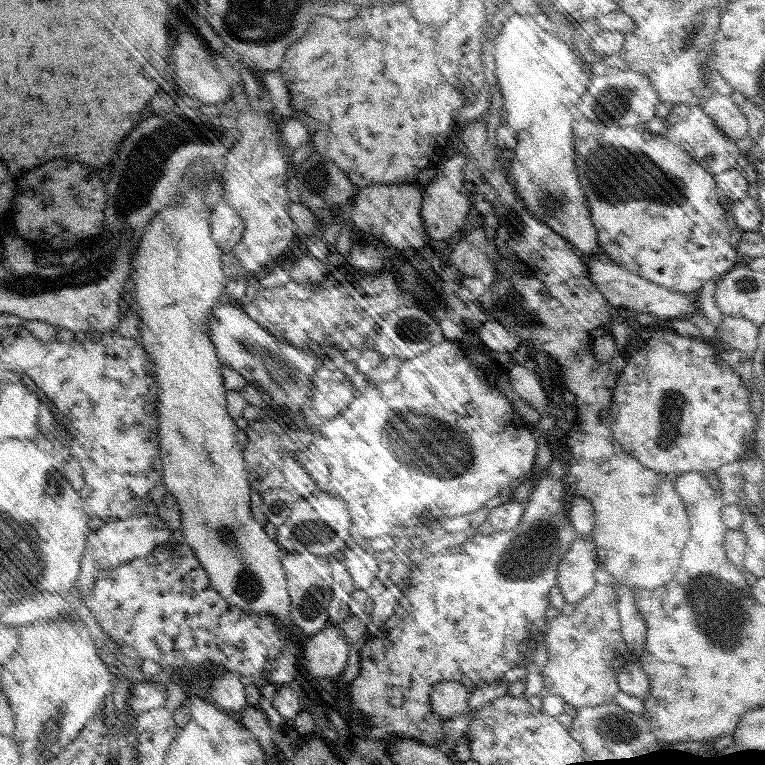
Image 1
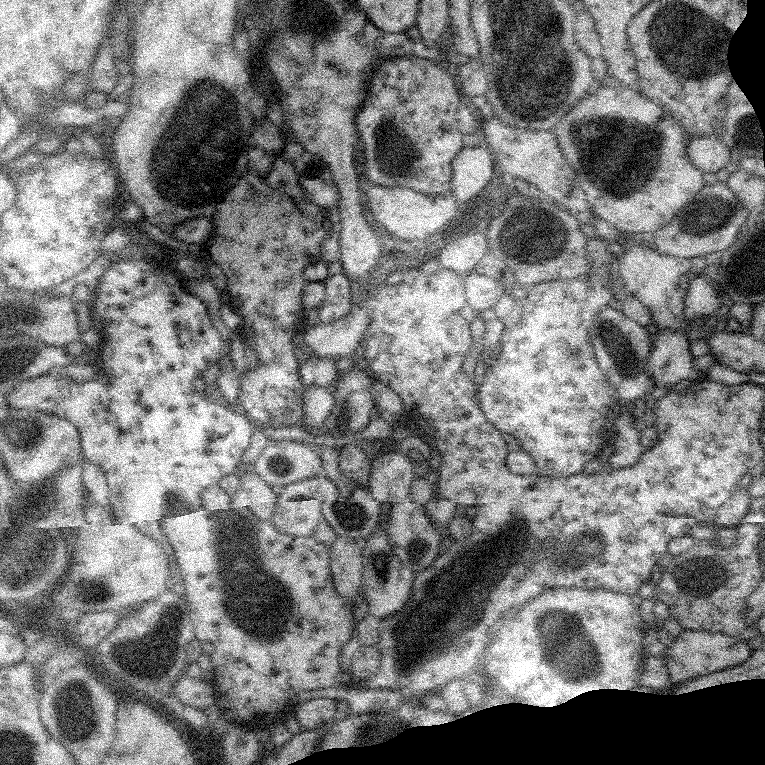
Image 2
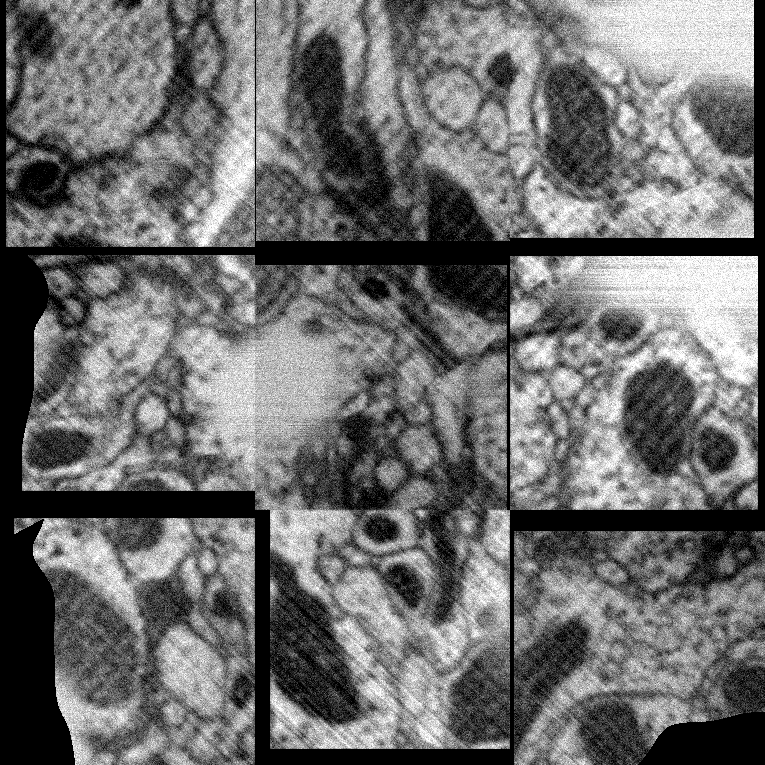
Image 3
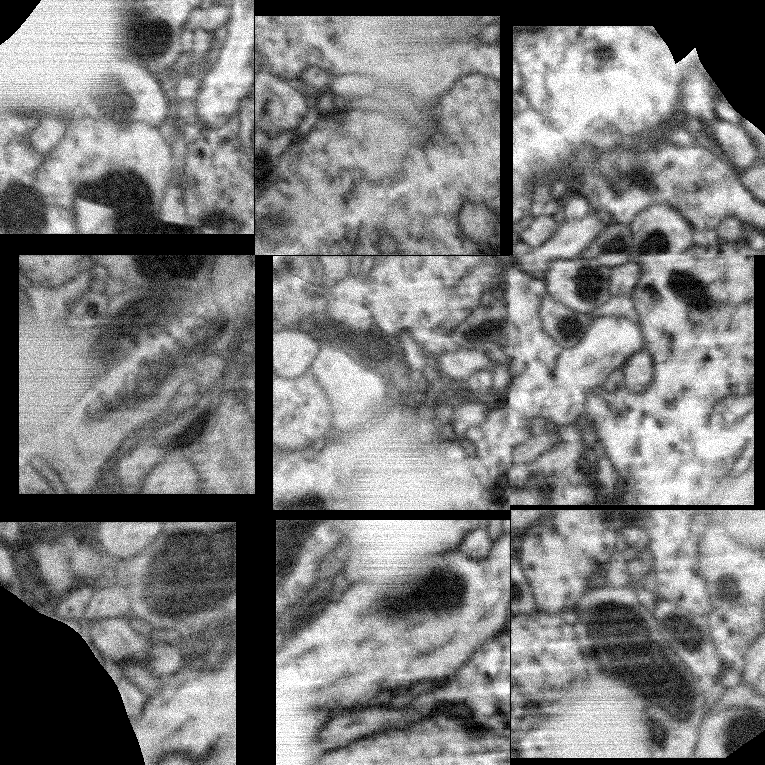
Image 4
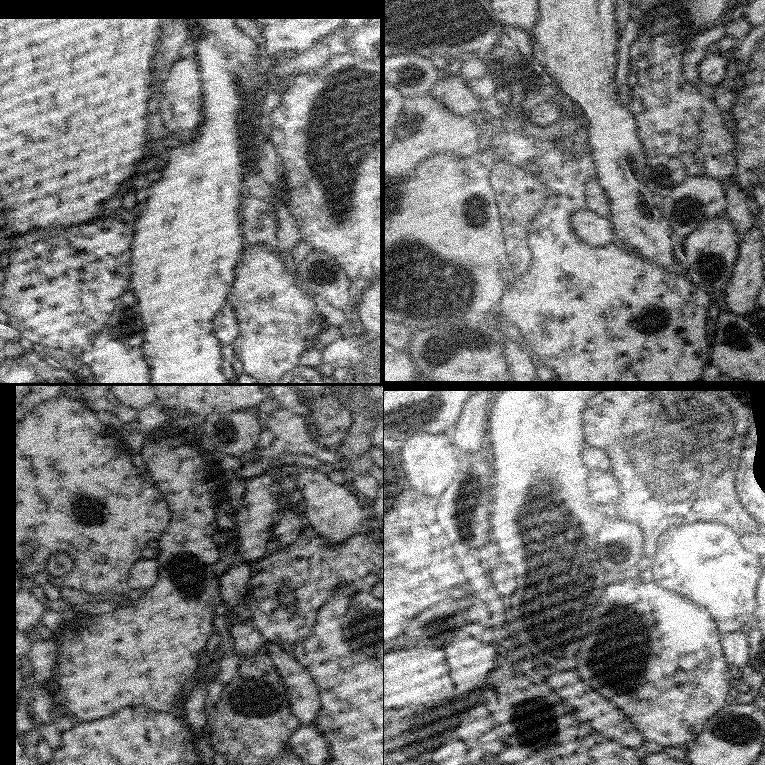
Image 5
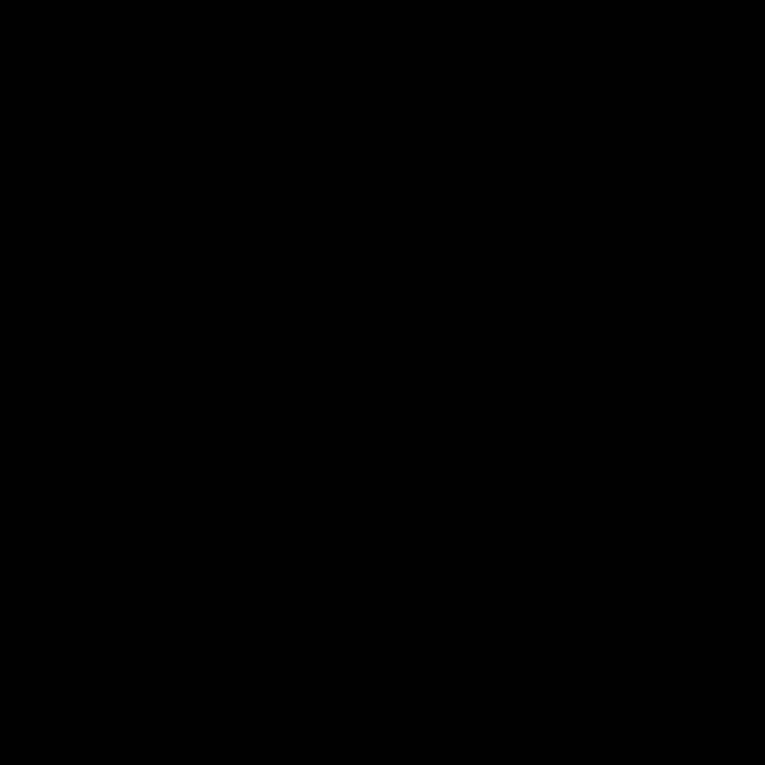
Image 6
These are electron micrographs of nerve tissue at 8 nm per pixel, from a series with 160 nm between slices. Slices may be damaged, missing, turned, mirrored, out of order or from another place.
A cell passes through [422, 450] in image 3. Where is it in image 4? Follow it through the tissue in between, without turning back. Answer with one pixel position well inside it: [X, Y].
[460, 363]

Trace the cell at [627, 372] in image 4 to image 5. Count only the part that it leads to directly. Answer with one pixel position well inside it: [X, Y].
[588, 227]

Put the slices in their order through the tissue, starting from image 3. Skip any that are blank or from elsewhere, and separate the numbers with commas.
3, 2, 4, 5, 1

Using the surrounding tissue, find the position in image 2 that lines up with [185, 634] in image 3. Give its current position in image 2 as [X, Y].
[126, 539]

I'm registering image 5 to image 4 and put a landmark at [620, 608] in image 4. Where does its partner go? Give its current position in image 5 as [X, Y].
[469, 35]

